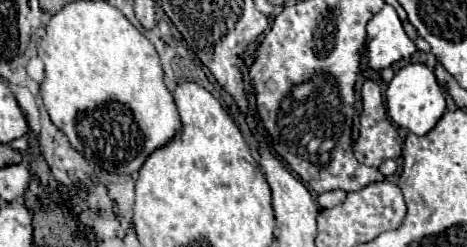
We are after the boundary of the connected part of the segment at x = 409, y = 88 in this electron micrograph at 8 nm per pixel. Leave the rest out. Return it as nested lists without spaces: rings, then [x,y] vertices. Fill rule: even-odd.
[[[410,63],[402,67],[390,81],[386,89],[386,107],[388,107],[388,115],[396,125],[412,131],[414,135],[426,135],[446,113],[446,99],[434,77],[434,71],[430,71],[422,63]]]

